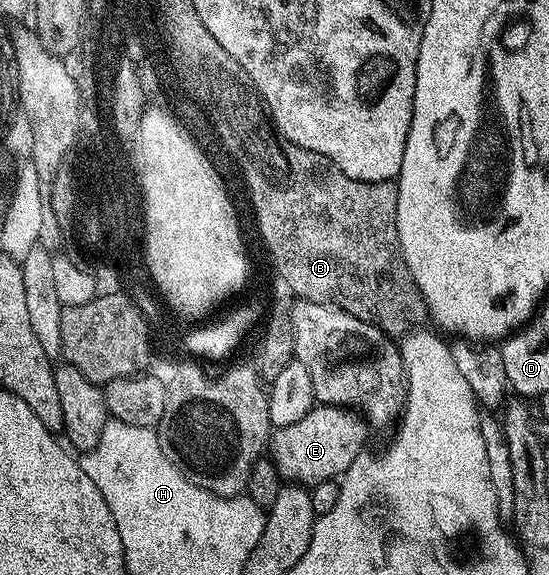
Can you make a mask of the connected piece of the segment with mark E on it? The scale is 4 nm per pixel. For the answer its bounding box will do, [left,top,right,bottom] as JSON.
[268,404,368,487]

